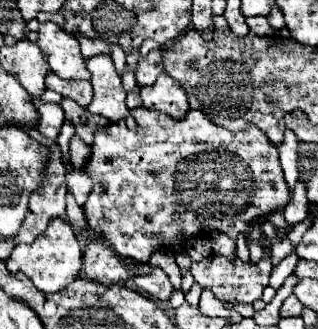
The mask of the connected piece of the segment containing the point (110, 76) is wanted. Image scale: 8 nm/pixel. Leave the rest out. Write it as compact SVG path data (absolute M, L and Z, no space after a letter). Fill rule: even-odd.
M100 54L86 60L86 66L92 74L90 82L94 86L94 100L88 110L92 114L110 118L112 122L125 121L127 127L134 130L136 123L134 118L130 117L130 110L128 115L126 92L122 88L122 80L114 68L112 58L108 54Z

